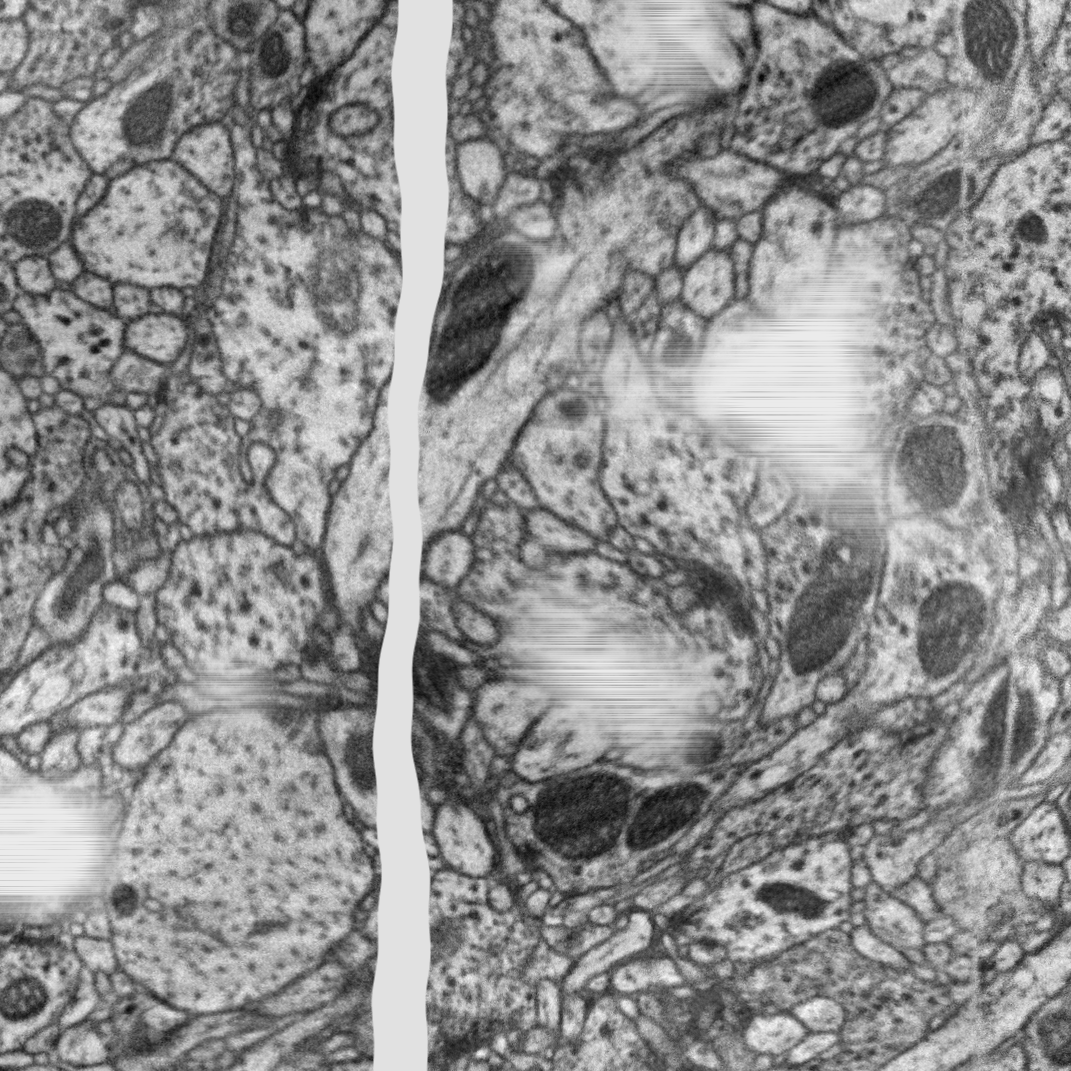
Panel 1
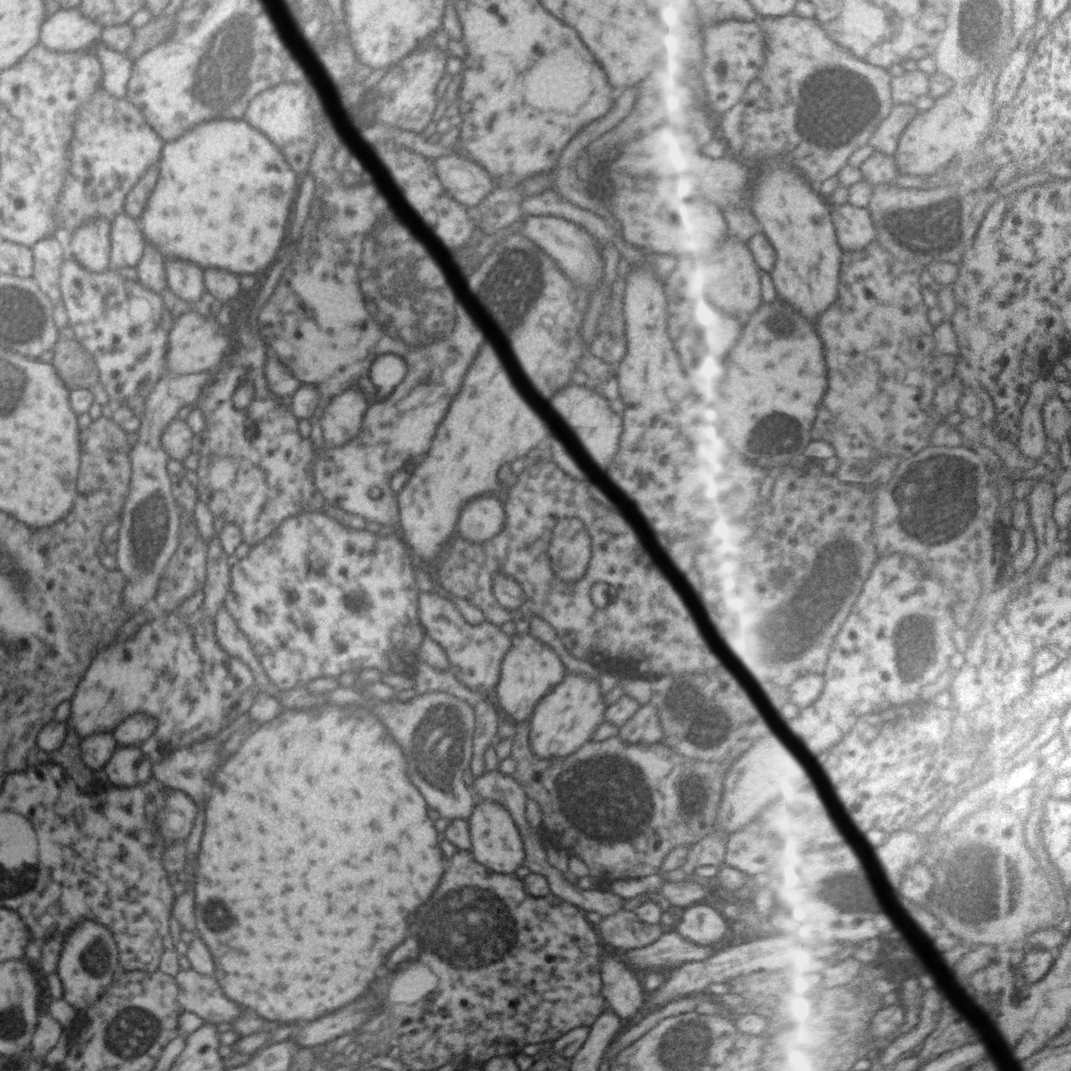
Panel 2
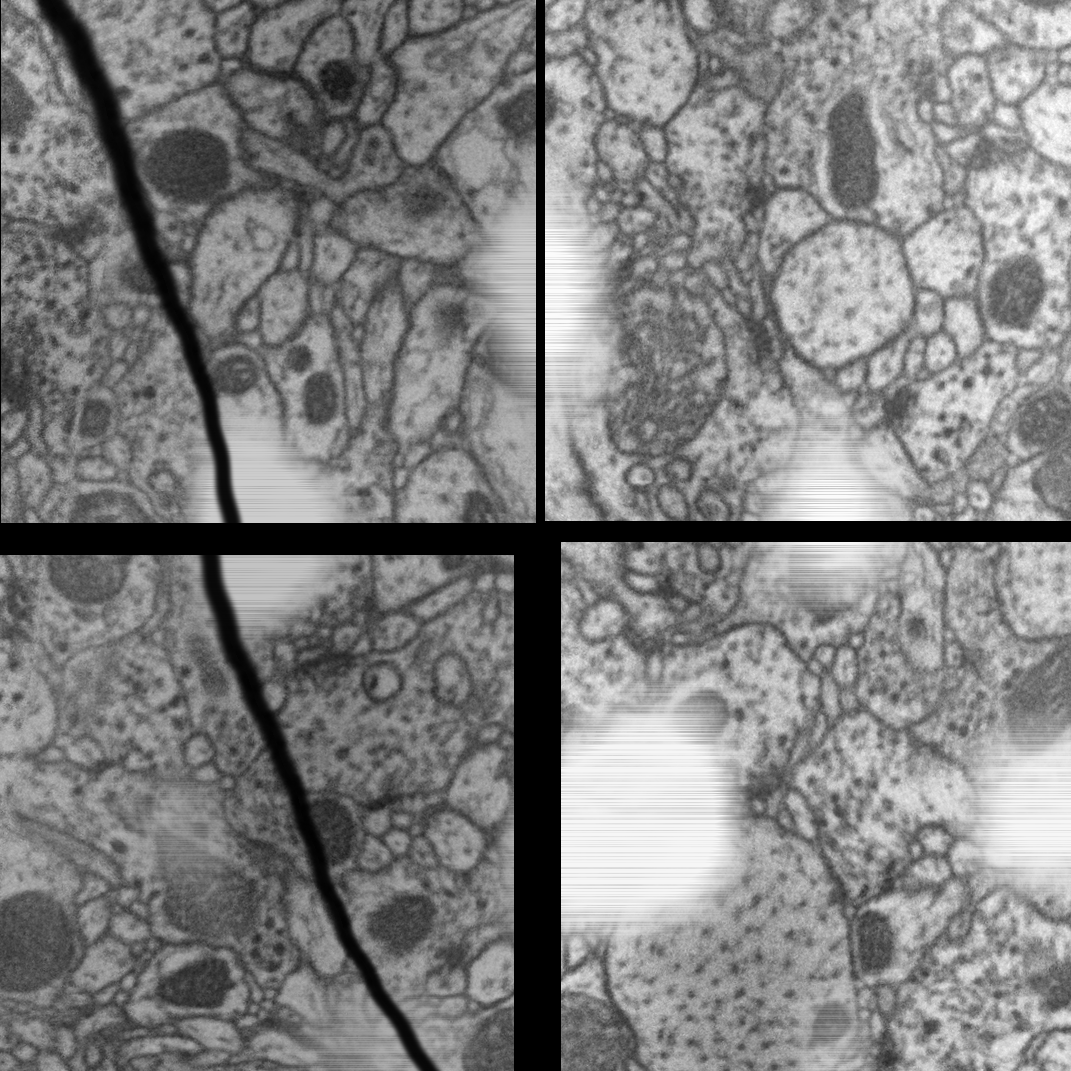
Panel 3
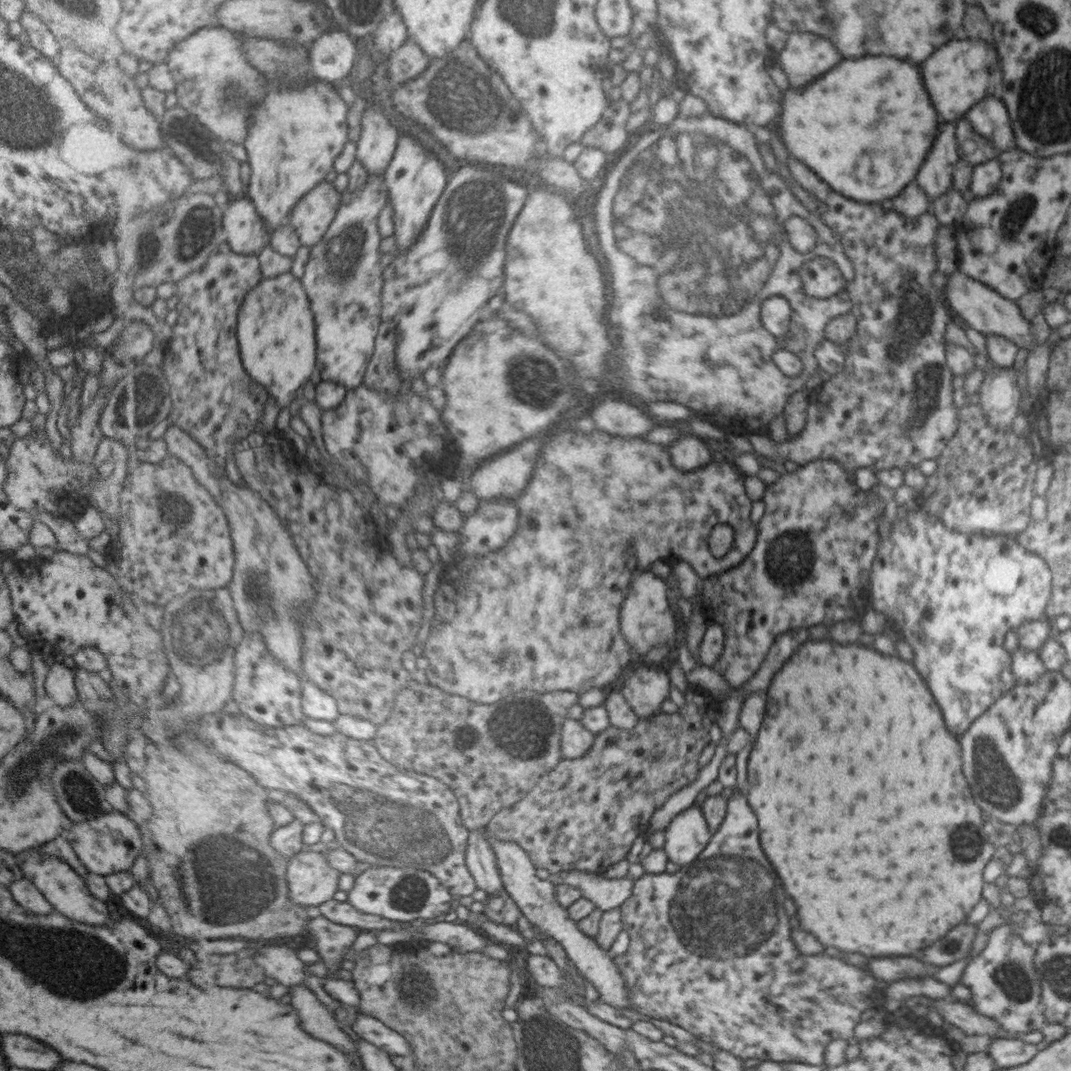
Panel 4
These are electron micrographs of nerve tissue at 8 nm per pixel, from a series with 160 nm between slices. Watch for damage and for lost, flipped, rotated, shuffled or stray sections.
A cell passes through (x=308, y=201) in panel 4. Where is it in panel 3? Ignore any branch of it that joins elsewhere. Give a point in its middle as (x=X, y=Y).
(x=286, y=297)

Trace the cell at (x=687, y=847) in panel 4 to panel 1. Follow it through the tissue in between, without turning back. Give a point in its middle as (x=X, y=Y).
(x=461, y=842)

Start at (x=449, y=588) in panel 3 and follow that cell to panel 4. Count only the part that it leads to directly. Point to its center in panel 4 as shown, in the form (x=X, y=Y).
(x=505, y=476)

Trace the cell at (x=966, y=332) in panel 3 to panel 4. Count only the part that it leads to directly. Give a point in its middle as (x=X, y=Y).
(x=990, y=118)

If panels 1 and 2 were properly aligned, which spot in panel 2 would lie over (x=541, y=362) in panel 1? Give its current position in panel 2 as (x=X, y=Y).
(x=558, y=361)

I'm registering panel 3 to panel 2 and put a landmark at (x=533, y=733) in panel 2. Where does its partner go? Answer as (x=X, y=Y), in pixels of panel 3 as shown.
(x=470, y=859)

